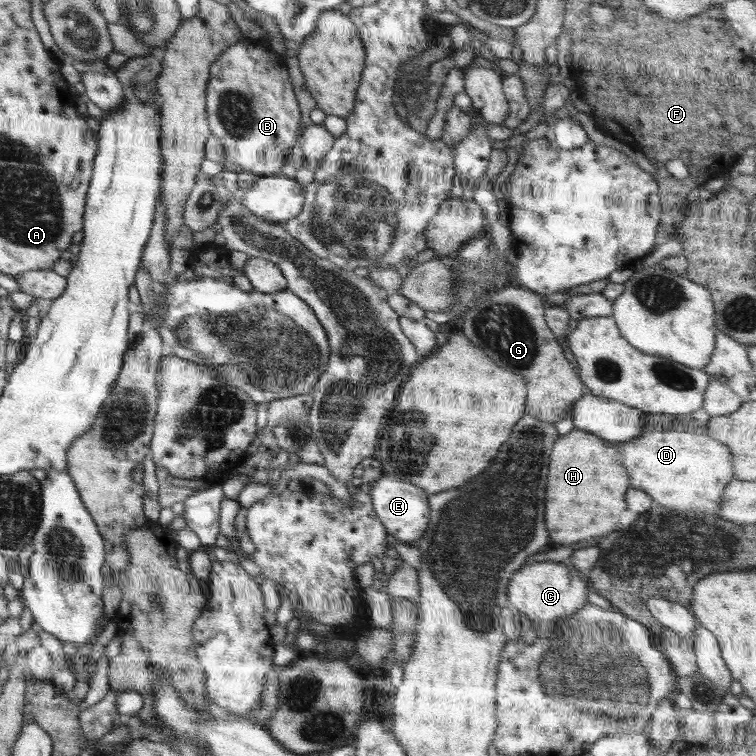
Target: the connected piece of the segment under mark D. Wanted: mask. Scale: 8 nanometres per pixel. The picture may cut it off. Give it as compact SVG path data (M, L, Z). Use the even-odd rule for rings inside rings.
M696 430L642 432L634 440L619 443L630 486L649 494L655 504L678 511L719 514L724 487L734 479L734 464L728 446Z

